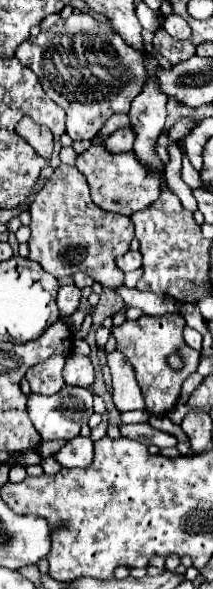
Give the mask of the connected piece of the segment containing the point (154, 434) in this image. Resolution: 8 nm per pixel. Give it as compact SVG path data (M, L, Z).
M147 422L145 424L121 424L119 430L121 430L121 436L131 438L131 440L139 440L139 442L143 442L147 446L149 444L155 444L159 448L177 446L177 438L175 436L171 436L167 432L161 432L161 430L155 430Z

